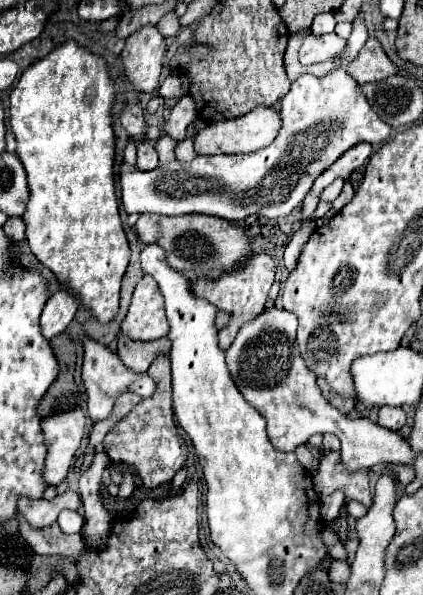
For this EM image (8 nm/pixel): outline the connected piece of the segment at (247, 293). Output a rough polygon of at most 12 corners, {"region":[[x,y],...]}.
{"region":[[263,253],[215,281],[197,277],[193,291],[231,313],[219,331],[227,349],[241,325],[263,311],[275,263]]}

